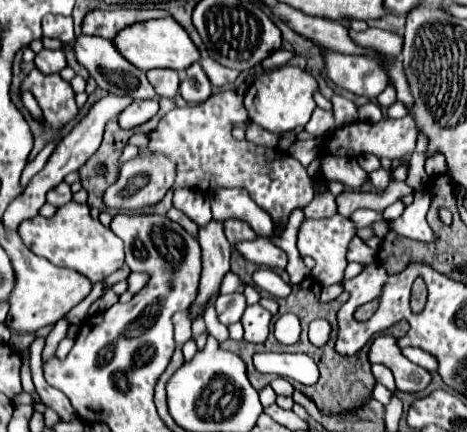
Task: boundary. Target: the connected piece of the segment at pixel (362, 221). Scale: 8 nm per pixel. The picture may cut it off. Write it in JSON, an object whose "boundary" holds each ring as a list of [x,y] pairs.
{"boundary":[[[357,209],[349,219],[353,219],[355,223],[355,229],[361,229],[361,227],[367,227],[367,225],[373,225],[375,221],[385,221],[381,213],[377,211],[371,211],[371,209]]]}

